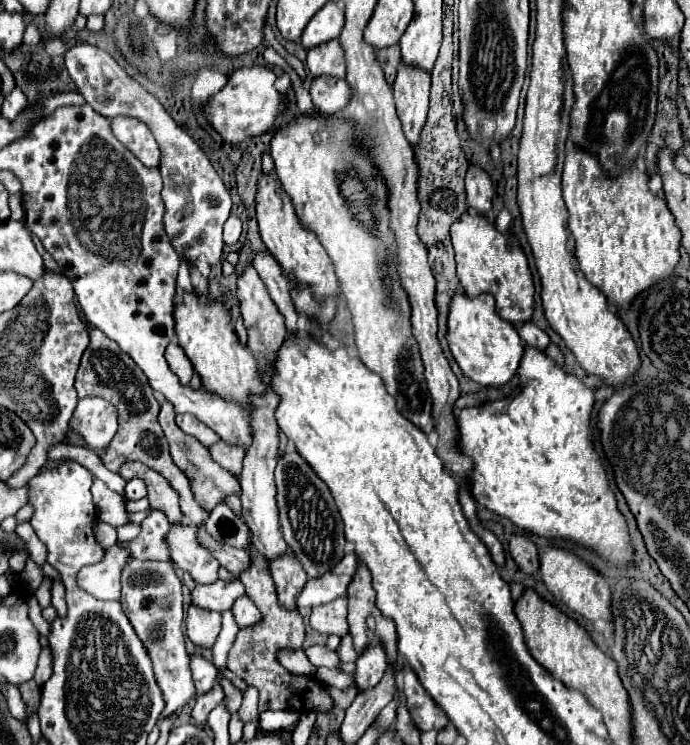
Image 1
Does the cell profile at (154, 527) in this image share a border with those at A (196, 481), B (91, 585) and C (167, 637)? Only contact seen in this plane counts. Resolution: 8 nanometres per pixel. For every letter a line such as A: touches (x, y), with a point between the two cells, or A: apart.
A: apart
B: touches (132, 540)
C: touches (151, 560)

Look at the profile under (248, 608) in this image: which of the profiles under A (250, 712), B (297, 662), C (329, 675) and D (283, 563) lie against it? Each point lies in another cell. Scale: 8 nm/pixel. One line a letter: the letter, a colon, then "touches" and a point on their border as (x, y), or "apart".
A: apart
B: apart
C: apart
D: apart

